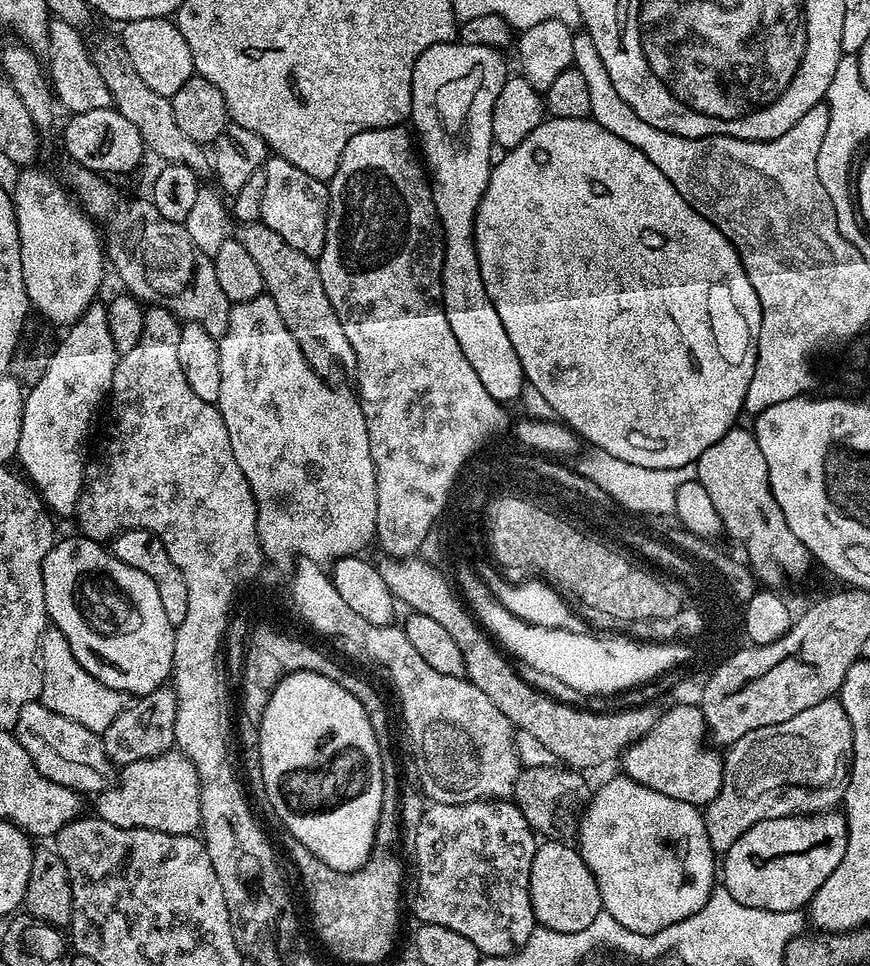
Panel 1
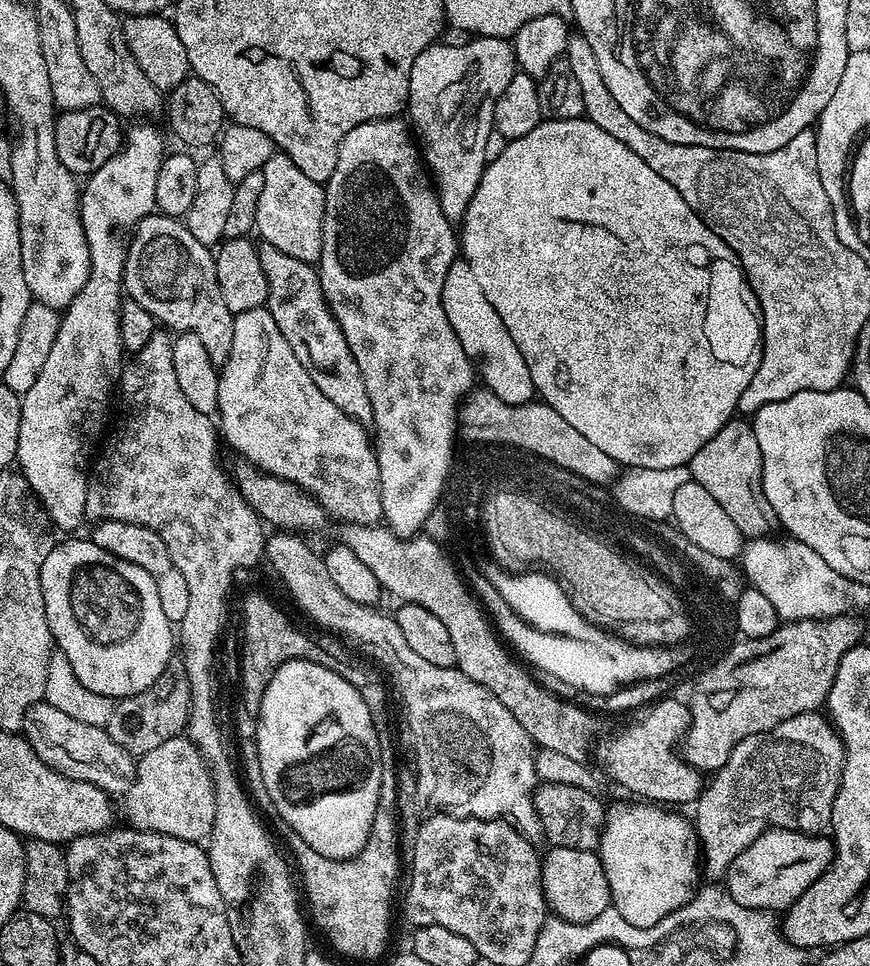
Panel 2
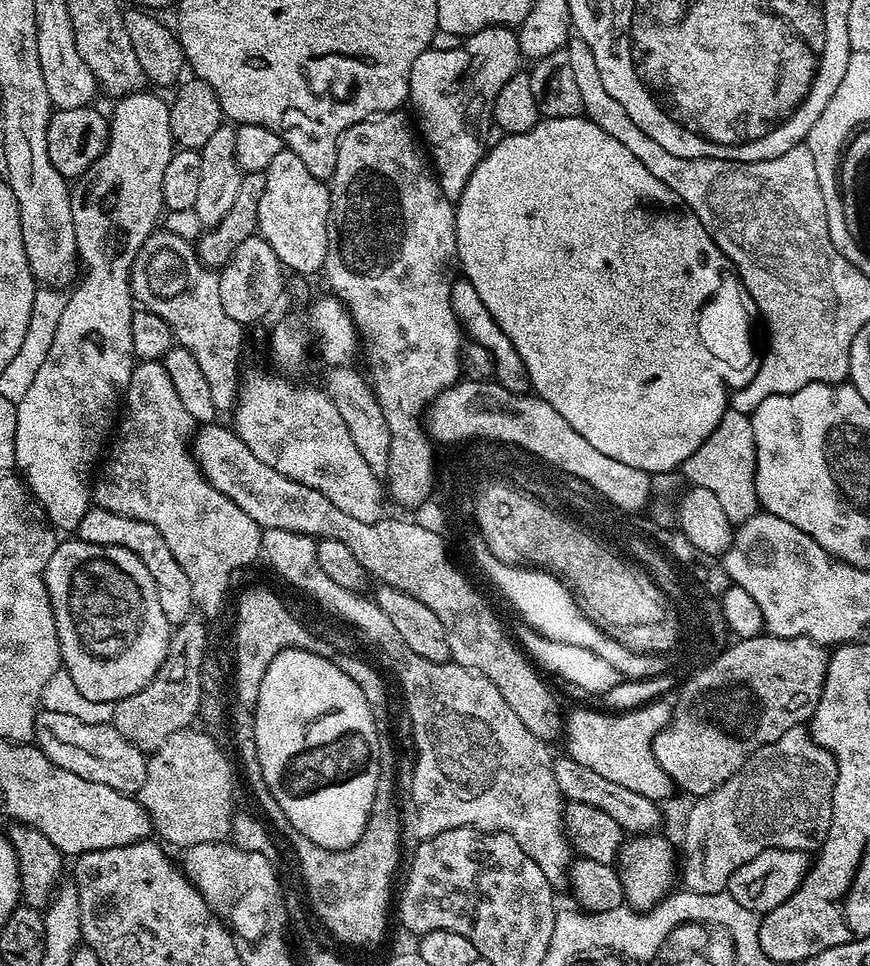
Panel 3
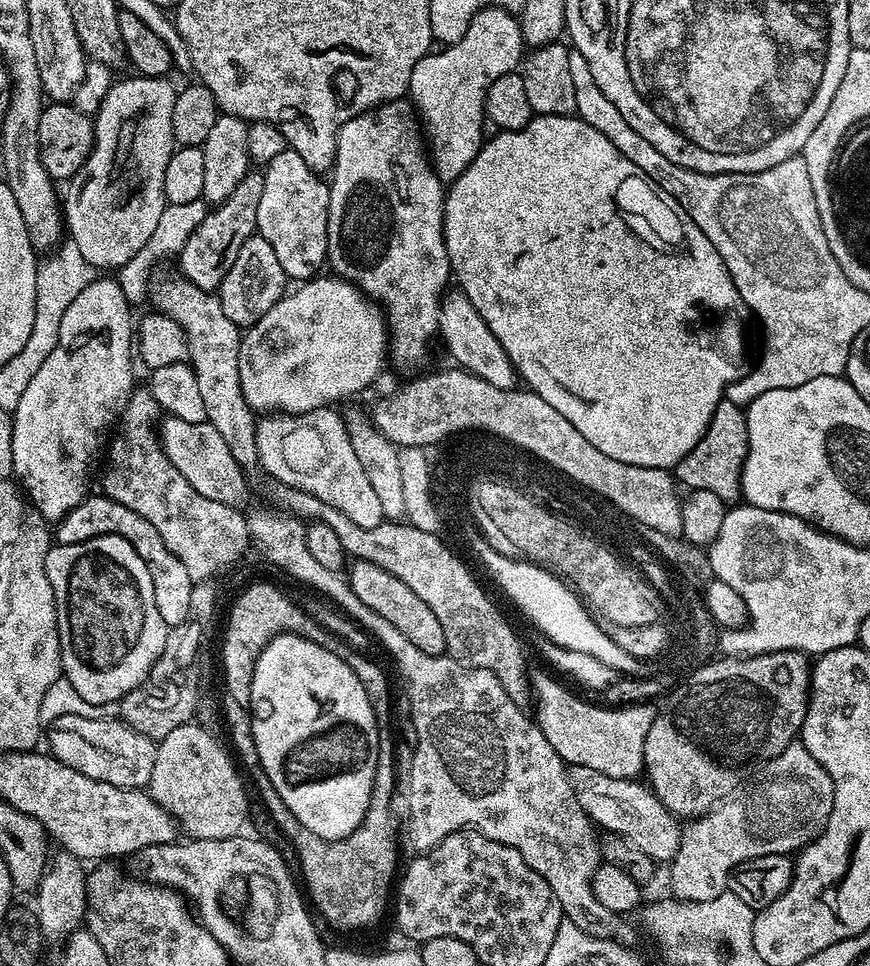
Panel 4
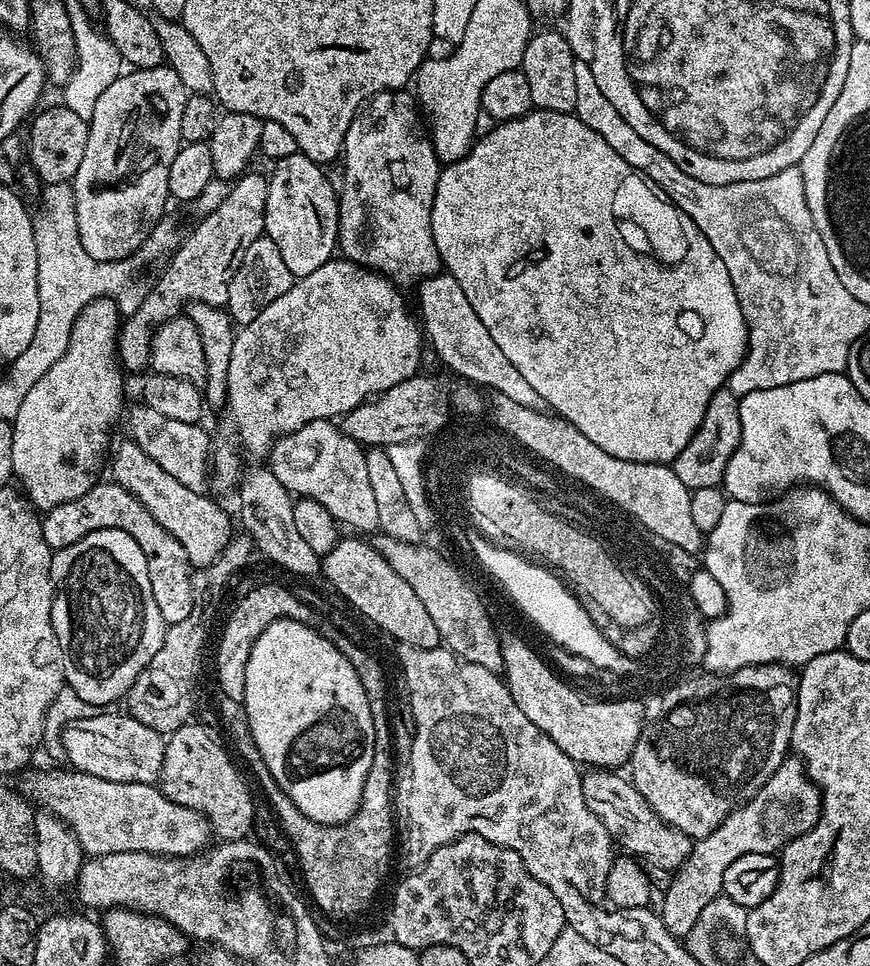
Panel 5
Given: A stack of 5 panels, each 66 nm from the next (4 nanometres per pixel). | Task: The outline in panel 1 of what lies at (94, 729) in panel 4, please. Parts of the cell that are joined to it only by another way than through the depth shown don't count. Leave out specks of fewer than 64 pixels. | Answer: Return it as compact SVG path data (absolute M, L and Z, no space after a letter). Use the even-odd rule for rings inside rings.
M39 700L22 706L14 735L22 750L30 754L34 766L38 766L40 773L50 778L50 782L58 782L60 786L73 788L81 794L99 794L114 782L114 765L106 754L103 739L86 730L86 726L70 722L70 718L62 718L62 714L54 714L54 710Z

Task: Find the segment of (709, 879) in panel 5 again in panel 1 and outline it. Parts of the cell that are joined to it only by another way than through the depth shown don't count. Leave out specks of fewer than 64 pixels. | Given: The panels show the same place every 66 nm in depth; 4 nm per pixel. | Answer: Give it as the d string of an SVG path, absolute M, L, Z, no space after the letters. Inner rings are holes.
M839 699L823 700L818 702L818 706L810 706L810 710L802 710L802 714L794 714L794 718L786 718L786 722L762 726L758 730L750 730L750 734L742 734L742 738L731 744L727 752L723 757L722 786L703 809L710 846L717 854L728 852L730 846L734 846L734 842L750 830L750 826L766 822L766 818L835 809L843 801L844 791L848 788L848 774L852 767L852 723L850 718L846 718L846 710Z

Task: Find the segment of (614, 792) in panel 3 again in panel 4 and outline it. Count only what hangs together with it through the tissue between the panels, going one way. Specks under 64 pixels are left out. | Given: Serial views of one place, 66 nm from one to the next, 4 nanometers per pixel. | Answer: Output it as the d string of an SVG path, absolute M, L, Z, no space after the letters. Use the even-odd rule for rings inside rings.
M577 764L568 768L568 777L574 798L578 798L578 806L582 806L593 825L607 833L620 835L655 862L670 862L678 854L681 821L652 793L647 783L639 779L610 778L610 774L602 774L599 770L590 770L590 766Z

